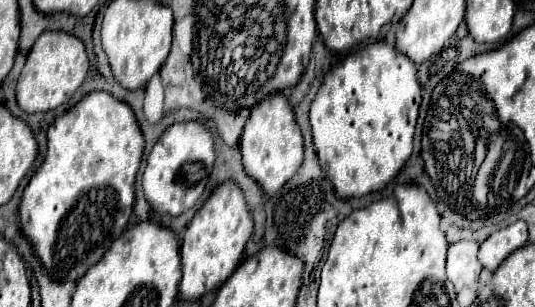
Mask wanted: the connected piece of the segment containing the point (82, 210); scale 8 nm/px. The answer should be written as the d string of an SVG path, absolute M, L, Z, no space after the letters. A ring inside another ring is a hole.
M105 91L85 95L73 109L57 117L47 131L47 157L23 191L21 231L33 241L35 253L57 281L77 281L95 265L123 233L135 201L135 177L143 157L143 135L131 107Z

